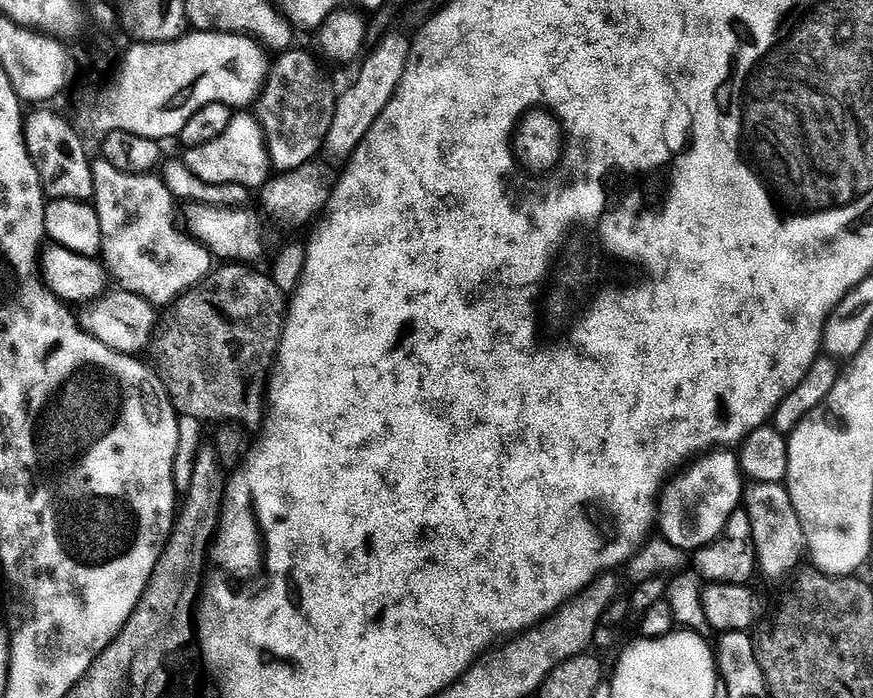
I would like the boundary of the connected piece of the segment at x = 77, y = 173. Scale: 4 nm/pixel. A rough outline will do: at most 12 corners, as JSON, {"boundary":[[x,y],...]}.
{"boundary":[[29,113],[49,199],[95,199],[92,162],[62,117]]}

